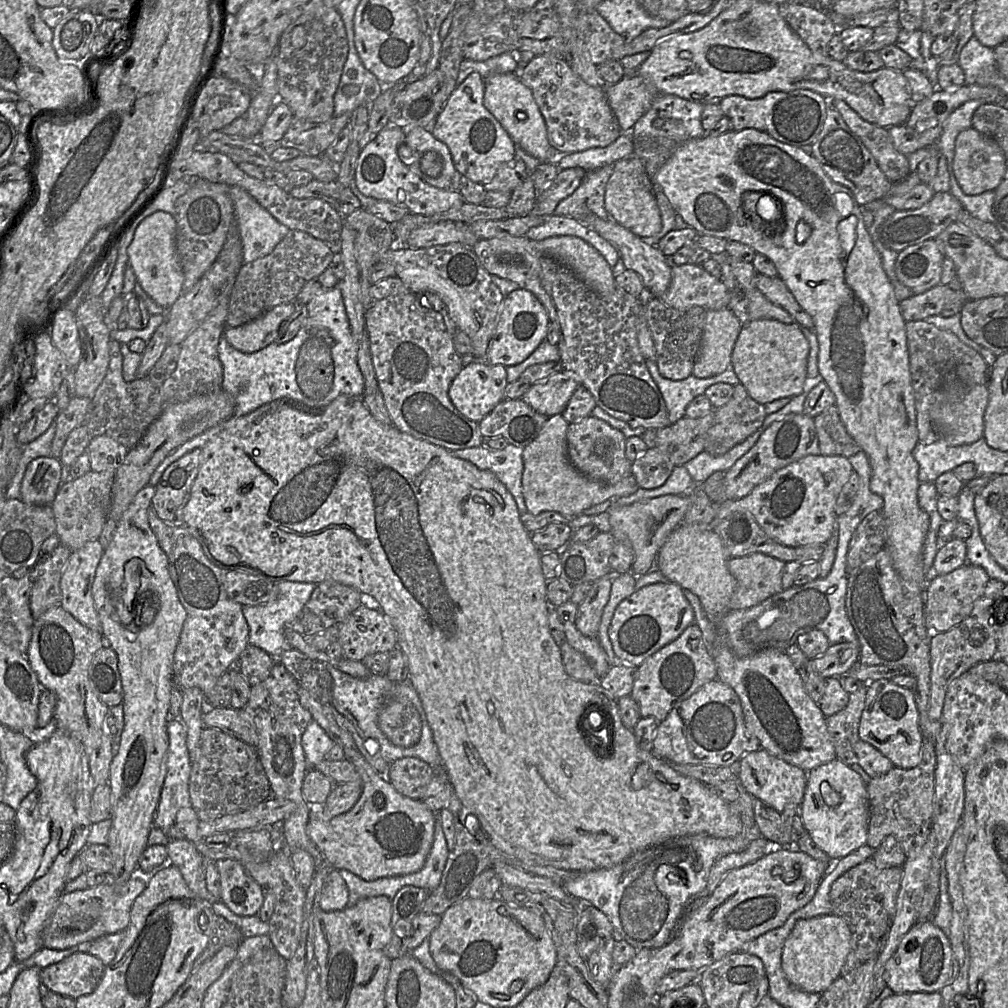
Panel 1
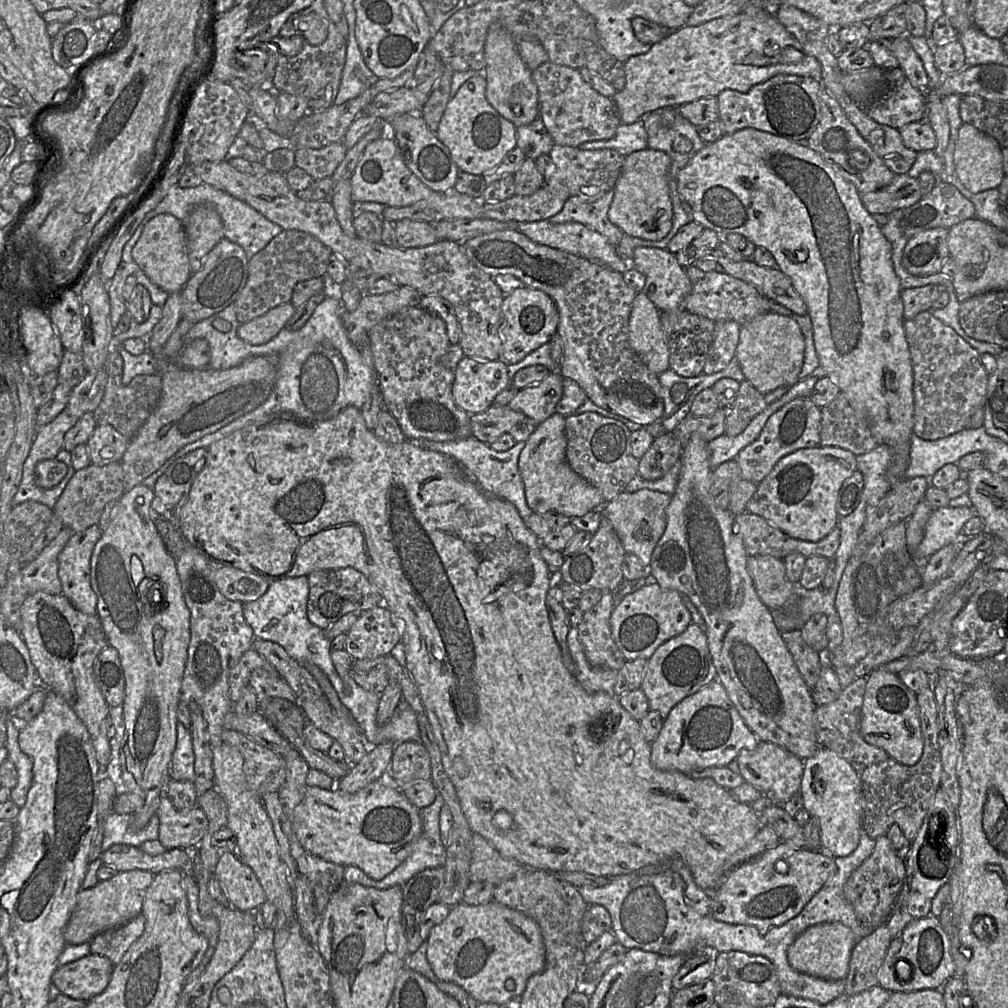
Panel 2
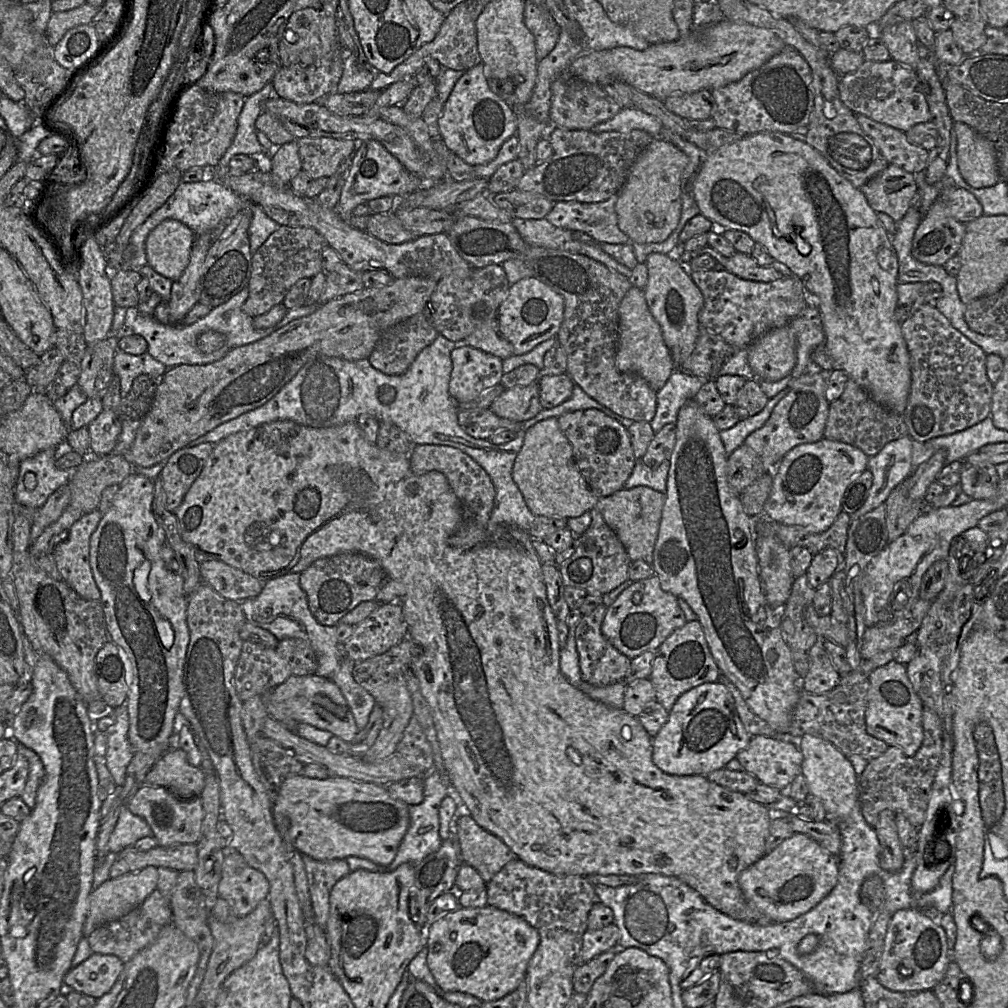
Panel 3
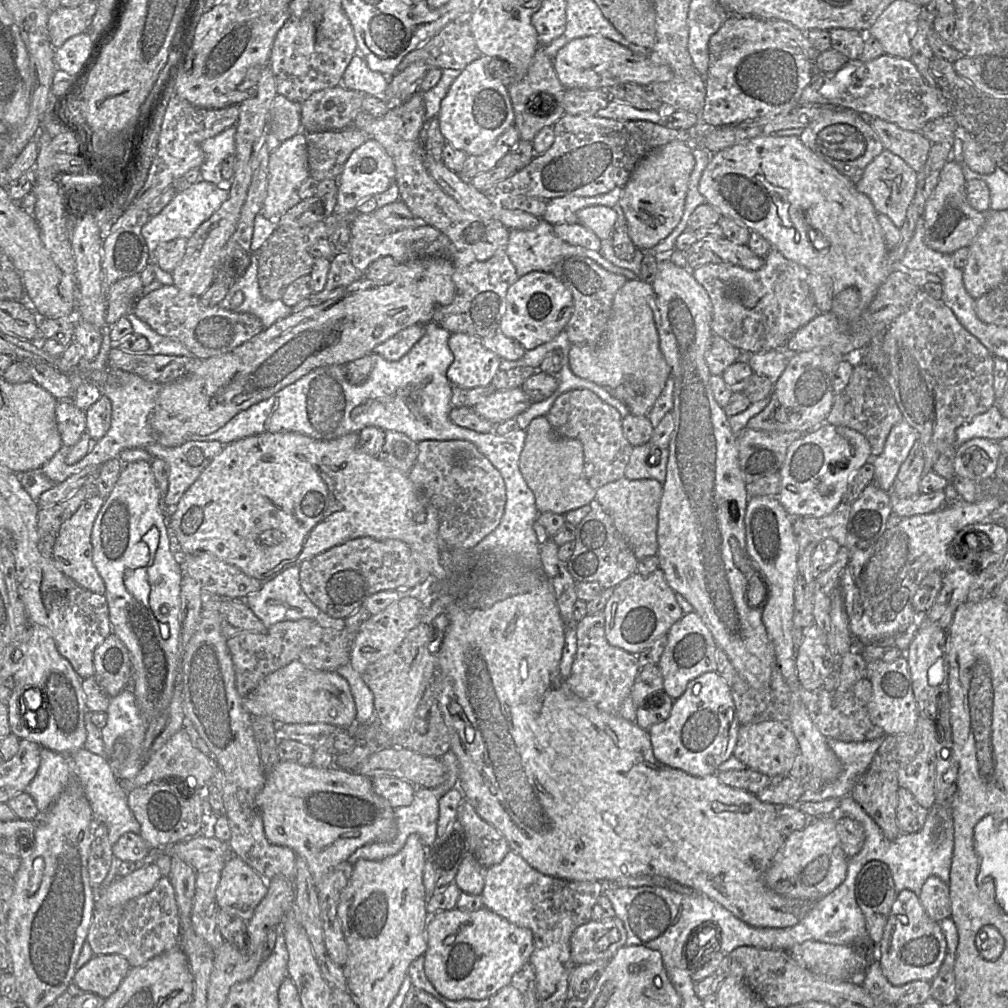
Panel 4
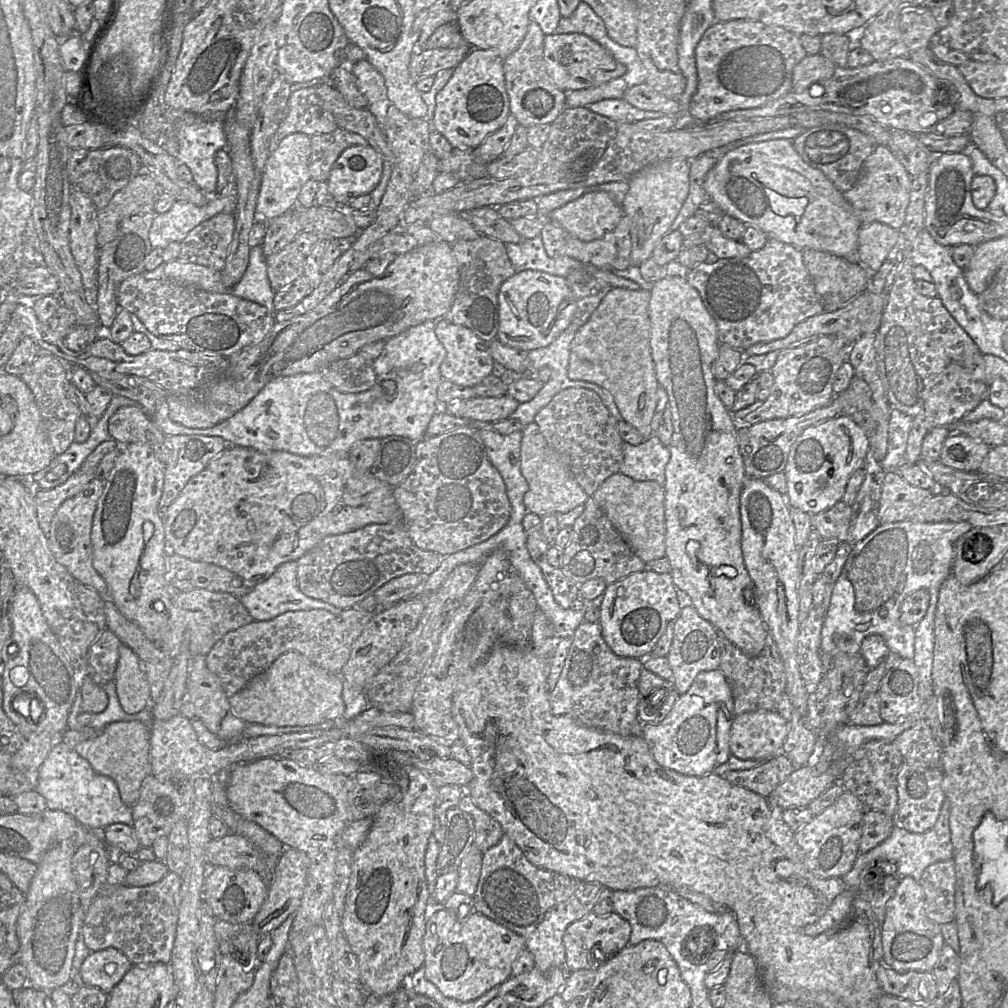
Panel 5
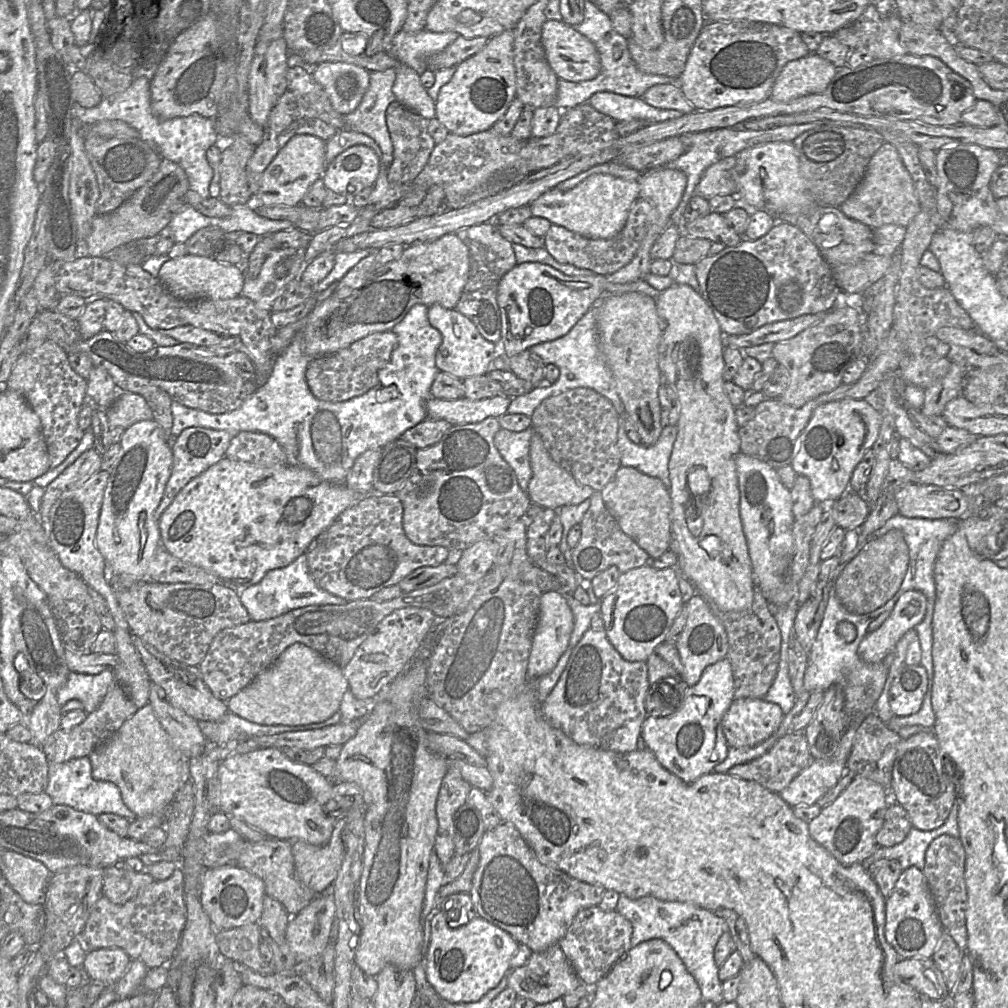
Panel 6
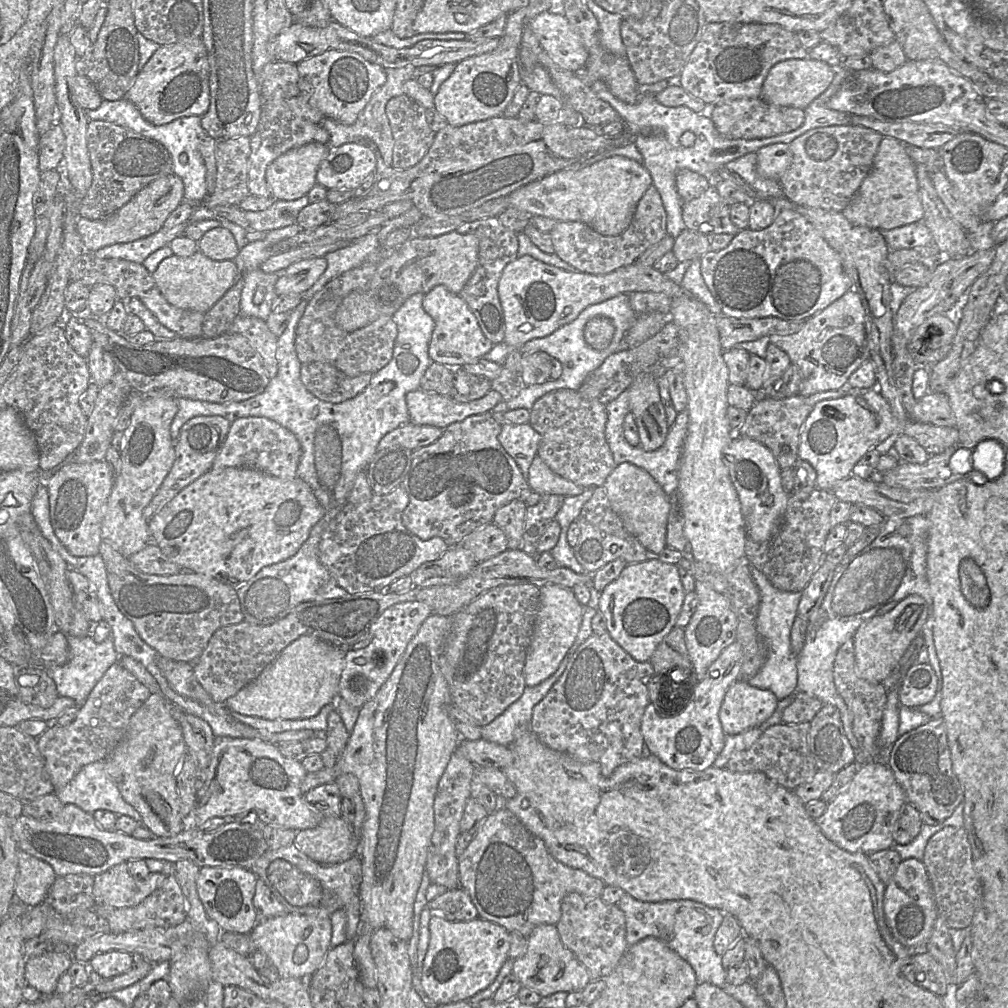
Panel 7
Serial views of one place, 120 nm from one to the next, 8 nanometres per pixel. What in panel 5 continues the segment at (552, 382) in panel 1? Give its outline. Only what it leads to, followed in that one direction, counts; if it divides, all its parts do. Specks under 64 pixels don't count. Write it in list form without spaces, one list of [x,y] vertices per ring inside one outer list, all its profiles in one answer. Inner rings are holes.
[[[508,394],[497,397],[474,397],[455,400],[443,406],[447,413],[471,422],[495,423],[507,418],[519,402]]]

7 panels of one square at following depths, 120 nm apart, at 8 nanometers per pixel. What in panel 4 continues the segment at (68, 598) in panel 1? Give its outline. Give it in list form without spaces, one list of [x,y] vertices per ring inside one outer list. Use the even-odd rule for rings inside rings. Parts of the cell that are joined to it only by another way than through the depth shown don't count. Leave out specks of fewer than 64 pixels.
[[[90,494],[70,519],[59,530],[53,546],[53,560],[56,566],[75,583],[97,594],[105,594],[105,583],[93,563],[92,529],[105,499],[99,494]]]

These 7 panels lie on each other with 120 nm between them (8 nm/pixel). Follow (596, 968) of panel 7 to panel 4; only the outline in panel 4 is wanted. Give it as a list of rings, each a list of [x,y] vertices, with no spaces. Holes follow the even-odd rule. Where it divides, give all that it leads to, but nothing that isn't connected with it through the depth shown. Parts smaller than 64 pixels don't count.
[[[616,916],[593,920],[579,926],[570,939],[571,957],[575,965],[609,961],[625,945],[627,933]]]

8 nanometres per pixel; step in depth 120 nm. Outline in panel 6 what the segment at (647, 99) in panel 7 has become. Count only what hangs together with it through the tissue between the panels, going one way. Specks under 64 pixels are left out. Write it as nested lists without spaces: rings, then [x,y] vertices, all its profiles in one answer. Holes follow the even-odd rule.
[[[607,91],[593,94],[587,103],[616,122],[644,120],[659,123],[684,115],[678,110],[655,108],[643,101],[641,97],[629,97]],[[808,123],[799,125],[783,126],[778,128],[773,128],[769,130],[735,130],[732,127],[718,128],[712,130],[705,130],[699,132],[685,133],[679,136],[684,146],[686,147],[685,152],[679,156],[677,159],[669,162],[665,166],[671,169],[677,169],[682,171],[687,177],[687,184],[685,191],[683,193],[682,199],[676,208],[676,210],[671,215],[671,224],[677,226],[680,234],[686,235],[686,221],[684,219],[684,211],[688,205],[690,198],[693,196],[694,190],[704,173],[704,171],[711,165],[717,163],[718,161],[736,156],[740,151],[758,145],[771,142],[792,142],[795,138],[809,131],[816,126],[820,126],[820,123]]]

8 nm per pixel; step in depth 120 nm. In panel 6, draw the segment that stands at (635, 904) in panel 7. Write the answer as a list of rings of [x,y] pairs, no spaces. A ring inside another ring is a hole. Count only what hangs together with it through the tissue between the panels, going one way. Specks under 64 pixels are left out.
[[[620,895],[616,911],[632,924],[631,947],[650,939],[664,940],[674,949],[698,983],[702,1001],[711,1001],[716,1005],[723,1001],[722,982],[718,977],[719,966],[714,961],[717,941],[724,932],[729,931],[723,918],[711,910],[691,903],[662,901],[652,896],[630,899]]]

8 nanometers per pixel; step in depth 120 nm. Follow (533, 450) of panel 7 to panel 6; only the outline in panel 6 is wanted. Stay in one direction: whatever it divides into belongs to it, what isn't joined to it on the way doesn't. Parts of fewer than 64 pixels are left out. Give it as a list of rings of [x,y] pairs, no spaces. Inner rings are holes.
[[[531,426],[521,432],[513,432],[501,428],[494,436],[496,448],[513,468],[519,486],[526,492],[532,476],[529,459],[532,434],[533,428]]]

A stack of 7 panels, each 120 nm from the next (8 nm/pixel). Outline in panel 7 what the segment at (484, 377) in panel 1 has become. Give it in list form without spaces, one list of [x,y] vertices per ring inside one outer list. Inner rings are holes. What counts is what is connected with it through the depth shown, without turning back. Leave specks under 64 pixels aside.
[[[435,286],[424,295],[422,304],[435,323],[429,343],[429,357],[432,361],[452,369],[461,369],[463,365],[483,358],[494,346],[484,336],[475,315],[462,297],[451,293],[445,286]]]

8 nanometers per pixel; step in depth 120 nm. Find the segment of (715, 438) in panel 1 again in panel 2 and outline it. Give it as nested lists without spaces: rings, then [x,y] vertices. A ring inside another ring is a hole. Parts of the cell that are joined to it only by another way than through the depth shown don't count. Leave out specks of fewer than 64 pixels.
[[[747,380],[741,382],[736,400],[731,405],[723,407],[725,413],[724,434],[730,437],[741,434],[766,407],[765,395],[761,394]]]

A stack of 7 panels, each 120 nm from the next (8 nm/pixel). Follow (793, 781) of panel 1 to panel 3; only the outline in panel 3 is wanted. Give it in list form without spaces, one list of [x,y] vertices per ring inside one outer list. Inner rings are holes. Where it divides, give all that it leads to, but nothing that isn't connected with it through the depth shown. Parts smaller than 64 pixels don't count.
[[[751,736],[748,746],[736,757],[743,769],[760,783],[782,792],[787,792],[791,782],[802,773],[803,753],[796,740]]]

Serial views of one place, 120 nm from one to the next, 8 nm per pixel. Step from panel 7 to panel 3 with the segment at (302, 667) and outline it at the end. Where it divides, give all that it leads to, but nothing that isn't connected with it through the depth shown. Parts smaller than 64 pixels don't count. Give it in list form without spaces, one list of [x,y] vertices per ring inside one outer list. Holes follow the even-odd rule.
[[[316,674],[290,676],[271,690],[271,701],[284,706],[288,715],[297,723],[306,723],[326,730],[347,743],[355,738],[358,729],[353,714],[339,687],[331,680]]]

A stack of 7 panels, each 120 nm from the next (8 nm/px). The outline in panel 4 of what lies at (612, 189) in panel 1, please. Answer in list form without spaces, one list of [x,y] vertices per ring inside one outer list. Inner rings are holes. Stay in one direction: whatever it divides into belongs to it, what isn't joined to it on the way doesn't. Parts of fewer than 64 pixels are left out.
[[[672,141],[656,148],[638,161],[623,186],[619,200],[628,235],[637,249],[651,249],[678,225],[683,215],[689,178],[694,167],[692,149],[687,143],[680,141]]]

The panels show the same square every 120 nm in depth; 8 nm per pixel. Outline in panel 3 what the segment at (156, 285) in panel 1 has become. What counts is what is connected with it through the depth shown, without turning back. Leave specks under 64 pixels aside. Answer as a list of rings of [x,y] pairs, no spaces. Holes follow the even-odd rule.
[[[166,219],[147,236],[147,264],[172,281],[179,279],[187,267],[196,234],[184,223]]]

